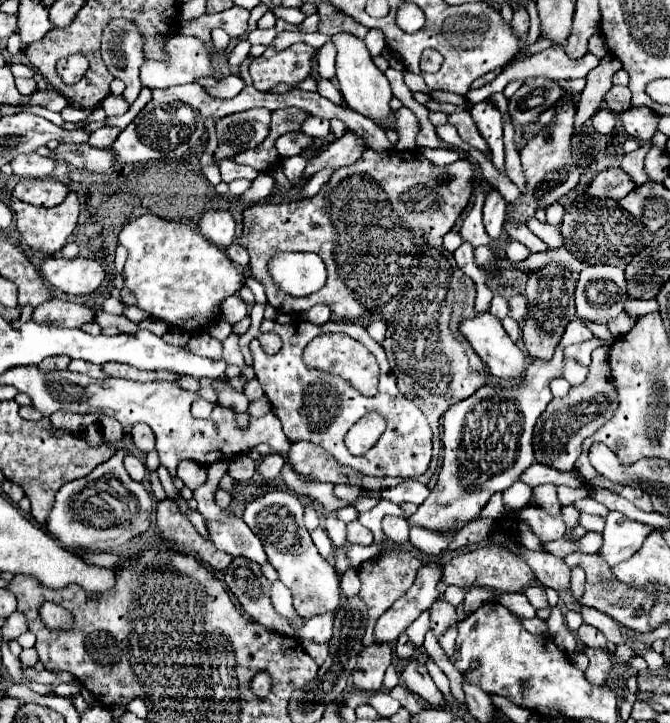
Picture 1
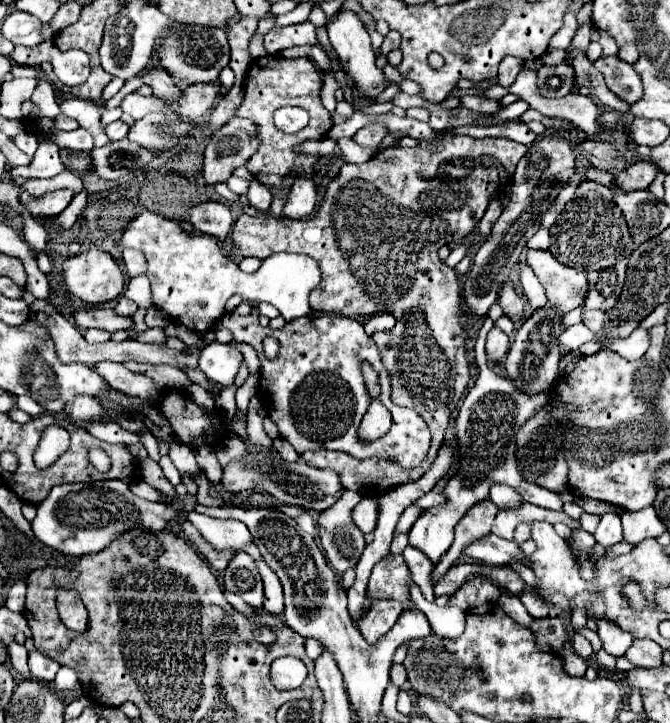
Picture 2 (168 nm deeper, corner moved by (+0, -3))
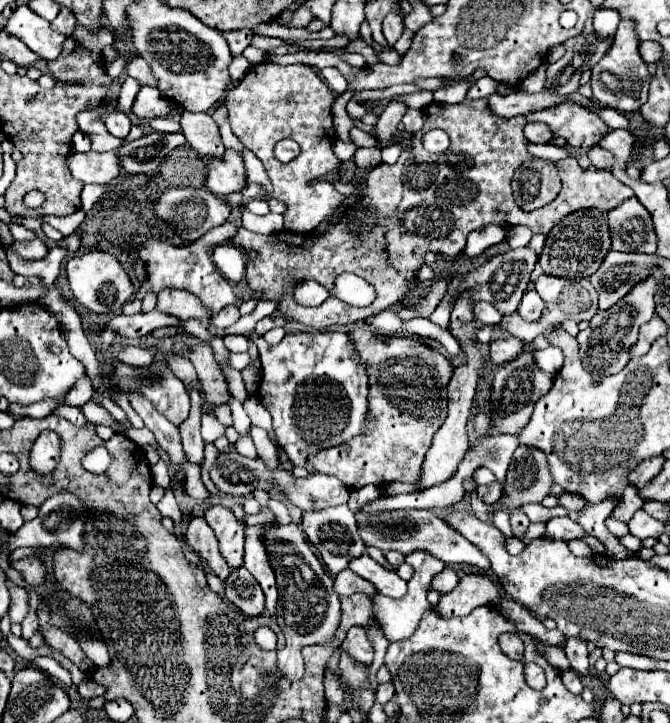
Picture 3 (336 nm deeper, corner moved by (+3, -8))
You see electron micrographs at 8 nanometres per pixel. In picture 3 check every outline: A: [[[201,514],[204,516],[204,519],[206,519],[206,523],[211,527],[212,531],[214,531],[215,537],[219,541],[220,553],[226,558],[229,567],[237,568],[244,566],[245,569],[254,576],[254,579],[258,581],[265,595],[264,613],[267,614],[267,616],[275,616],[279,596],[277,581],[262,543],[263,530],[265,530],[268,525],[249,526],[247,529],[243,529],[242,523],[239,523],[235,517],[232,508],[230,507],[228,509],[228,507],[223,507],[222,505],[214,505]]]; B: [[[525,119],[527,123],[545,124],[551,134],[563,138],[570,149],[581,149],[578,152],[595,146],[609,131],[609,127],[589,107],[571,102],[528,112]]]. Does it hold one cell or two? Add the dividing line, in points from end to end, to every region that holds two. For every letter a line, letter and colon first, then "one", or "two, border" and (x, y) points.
A: two, border (245, 529), (244, 547), (243, 565)
B: one

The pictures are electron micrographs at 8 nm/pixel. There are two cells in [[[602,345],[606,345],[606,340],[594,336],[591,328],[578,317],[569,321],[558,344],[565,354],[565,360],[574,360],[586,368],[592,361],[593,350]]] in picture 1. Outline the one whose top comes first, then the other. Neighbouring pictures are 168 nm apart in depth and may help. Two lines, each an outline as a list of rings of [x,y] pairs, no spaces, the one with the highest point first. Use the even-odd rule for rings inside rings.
[[[576,317],[569,321],[564,333],[562,333],[558,346],[562,350],[565,350],[567,347],[570,347],[570,345],[584,343],[593,338],[594,334],[591,328],[585,324],[584,320]]]
[[[597,336],[587,342],[570,345],[563,350],[565,360],[574,360],[579,365],[588,368],[590,361],[592,361],[593,350],[602,345],[606,345],[606,340],[597,338]]]

